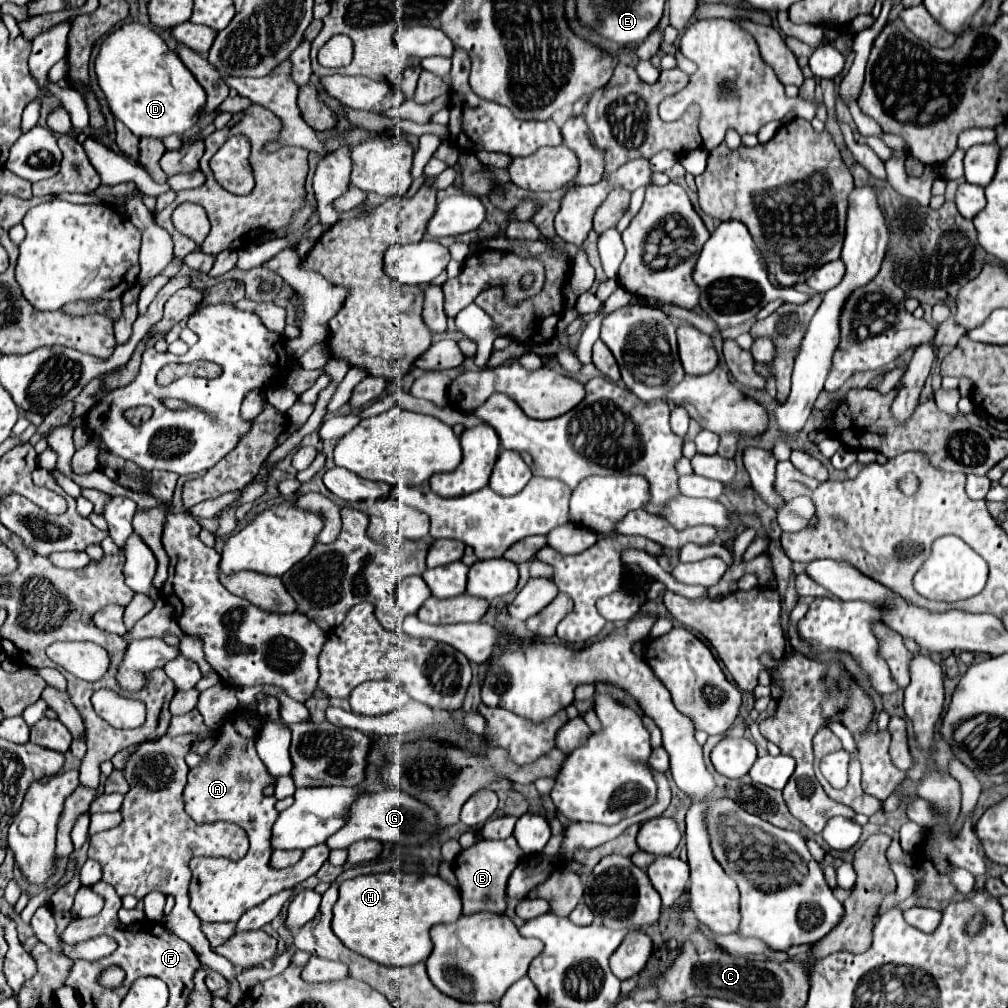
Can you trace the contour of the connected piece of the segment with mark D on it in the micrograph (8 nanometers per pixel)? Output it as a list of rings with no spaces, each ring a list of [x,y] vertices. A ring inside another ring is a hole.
[[[138,22],[120,26],[102,42],[94,70],[112,114],[136,136],[182,134],[194,126],[198,110],[202,112],[206,104],[206,92],[196,84],[178,54],[166,46],[160,34]]]

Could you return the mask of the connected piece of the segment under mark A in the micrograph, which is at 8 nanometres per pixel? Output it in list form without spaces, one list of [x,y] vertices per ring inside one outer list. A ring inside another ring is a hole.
[[[234,714],[222,726],[216,746],[208,752],[208,760],[192,768],[188,774],[188,784],[184,790],[186,812],[196,822],[230,820],[242,826],[250,838],[248,854],[236,864],[230,864],[230,860],[224,860],[224,858],[192,858],[190,860],[190,870],[192,870],[192,882],[190,882],[192,904],[190,906],[202,922],[234,922],[246,910],[262,904],[272,894],[292,888],[300,884],[302,880],[306,880],[308,876],[316,874],[320,866],[328,860],[330,850],[326,848],[326,844],[320,844],[304,852],[304,858],[292,868],[286,868],[286,870],[270,868],[270,856],[272,856],[270,818],[276,818],[278,812],[274,808],[276,798],[264,796],[262,790],[276,780],[274,776],[266,772],[266,766],[262,764],[262,760],[258,760],[254,744],[256,744],[254,716]]]

